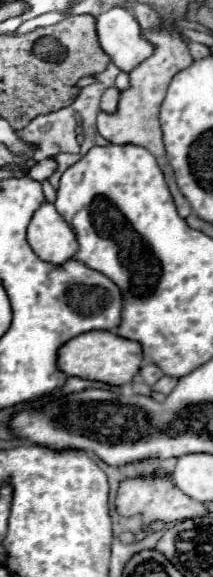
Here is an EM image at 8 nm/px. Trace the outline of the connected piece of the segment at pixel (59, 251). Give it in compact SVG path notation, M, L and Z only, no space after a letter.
M44 201L32 215L28 225L28 243L42 261L52 265L72 259L78 249L72 227L62 219L50 201Z

